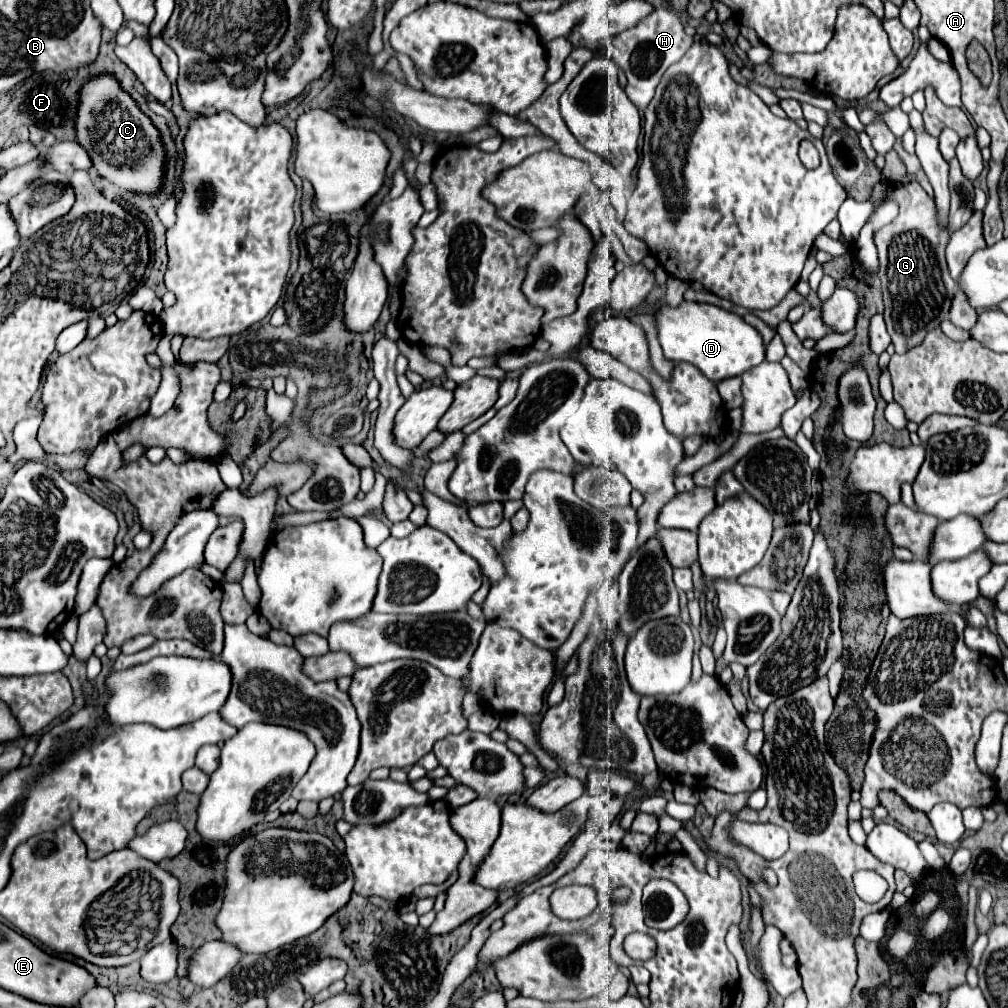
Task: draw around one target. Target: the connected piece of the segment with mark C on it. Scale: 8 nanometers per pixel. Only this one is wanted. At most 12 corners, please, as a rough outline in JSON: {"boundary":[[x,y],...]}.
{"boundary":[[100,75],[84,85],[76,141],[102,177],[154,193],[158,129]]}

